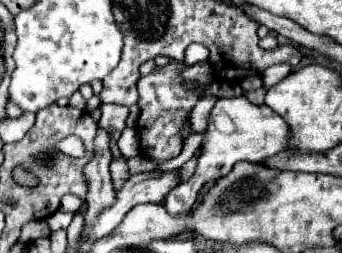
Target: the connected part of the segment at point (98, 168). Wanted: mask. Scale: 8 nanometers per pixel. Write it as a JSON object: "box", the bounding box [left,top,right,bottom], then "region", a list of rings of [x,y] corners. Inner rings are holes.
{"box":[84,128,114,224],"region":[[[98,128],[96,140],[94,140],[94,156],[84,166],[84,180],[88,180],[88,212],[86,212],[86,224],[92,224],[102,208],[110,206],[114,202],[114,186],[110,178],[110,136],[106,130]]]}

